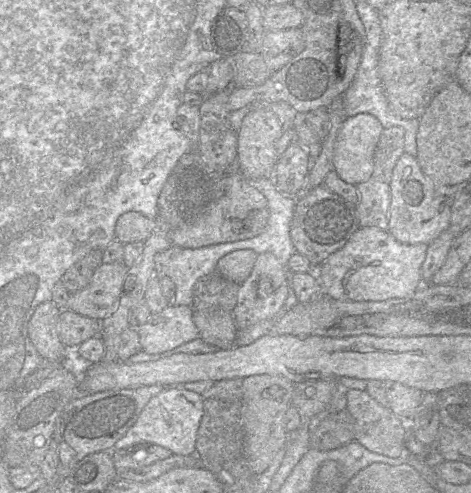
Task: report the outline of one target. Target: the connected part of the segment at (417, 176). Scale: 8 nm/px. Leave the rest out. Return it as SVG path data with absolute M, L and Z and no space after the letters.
M404 152L398 159L389 183L391 204L388 231L403 244L430 244L448 230L451 201L437 194L432 181L422 172L417 158Z

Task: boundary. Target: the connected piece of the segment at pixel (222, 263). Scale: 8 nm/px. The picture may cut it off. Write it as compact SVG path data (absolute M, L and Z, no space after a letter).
M251 249L236 250L223 256L216 266L222 277L242 284L251 274L258 254Z

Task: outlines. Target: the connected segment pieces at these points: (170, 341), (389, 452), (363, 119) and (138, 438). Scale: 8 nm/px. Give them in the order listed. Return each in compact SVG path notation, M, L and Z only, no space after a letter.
M169 305L138 327L142 351L160 354L199 338L192 306Z
M347 390L346 399L346 409L354 419L355 440L365 448L391 458L402 457L414 448L412 426L374 400L366 390Z
M358 114L346 118L339 132L334 150L334 170L348 184L367 182L374 172L374 155L383 133L381 122L371 114Z
M166 387L151 398L136 423L116 442L114 450L149 443L169 449L174 455L189 456L196 451L197 433L203 416L202 395L183 387Z

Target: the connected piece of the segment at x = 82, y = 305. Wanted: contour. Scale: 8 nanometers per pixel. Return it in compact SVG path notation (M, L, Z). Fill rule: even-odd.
M123 262L101 264L90 284L71 294L68 309L98 321L111 316L124 294L124 282L129 269Z

